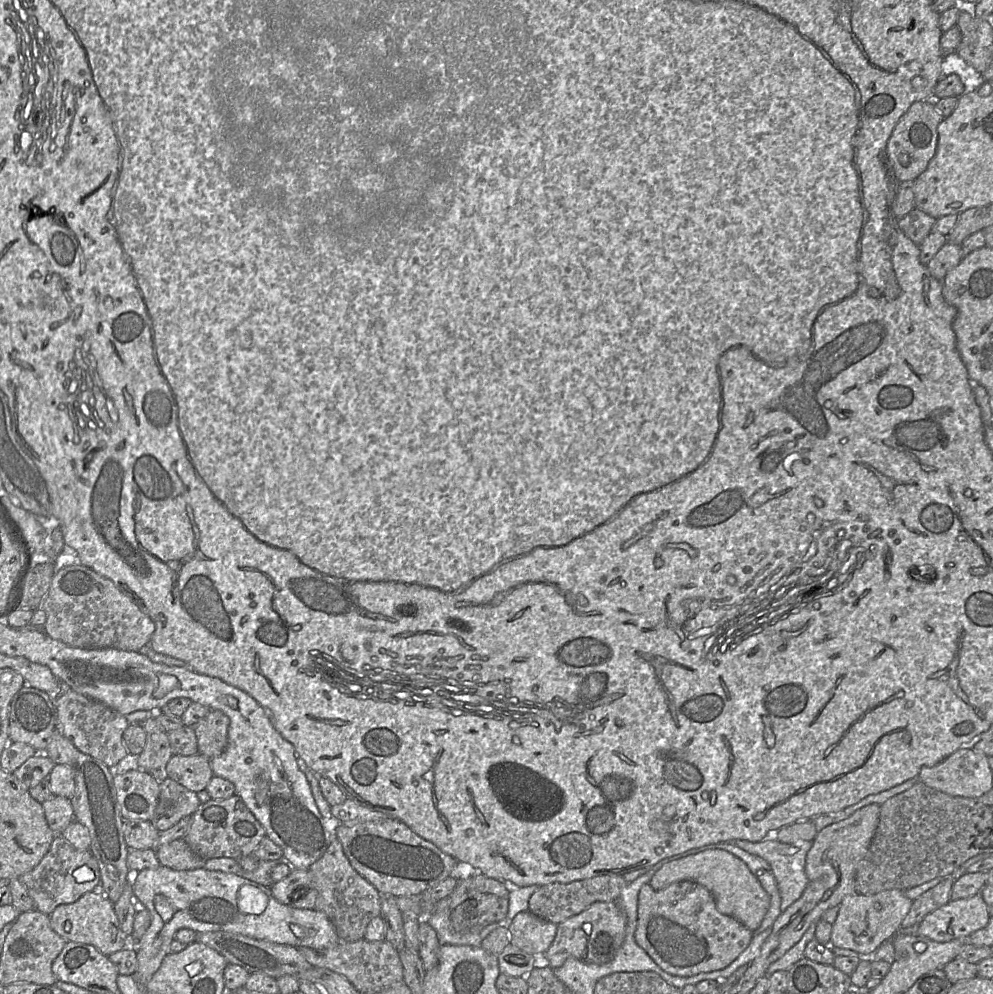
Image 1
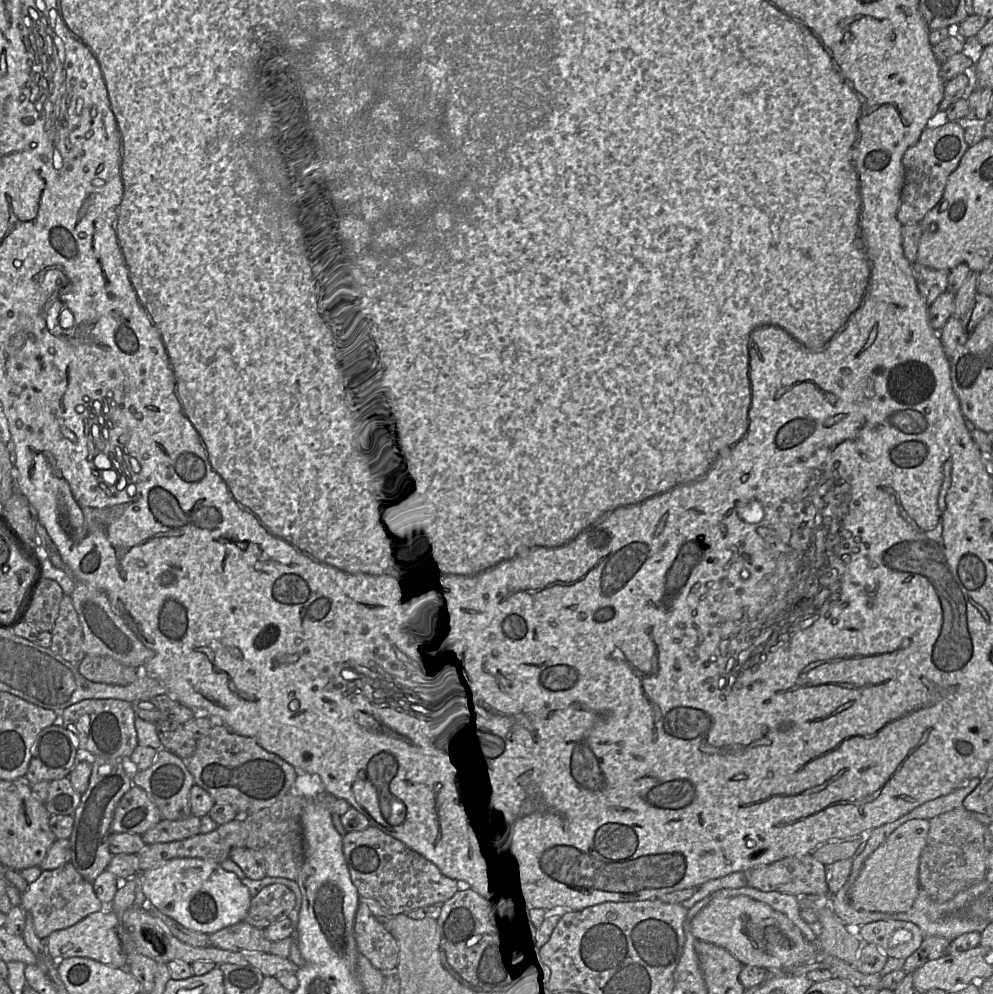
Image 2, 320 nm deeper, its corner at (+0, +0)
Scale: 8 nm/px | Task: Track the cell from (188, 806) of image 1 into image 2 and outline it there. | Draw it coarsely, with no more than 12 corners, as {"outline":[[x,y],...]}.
{"outline":[[200,818],[161,819],[141,835],[146,845],[199,834]]}

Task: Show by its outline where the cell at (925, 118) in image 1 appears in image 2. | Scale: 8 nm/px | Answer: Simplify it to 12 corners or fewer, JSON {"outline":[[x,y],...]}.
{"outline":[[964,122],[926,127],[904,153],[897,218],[941,200],[969,145]]}

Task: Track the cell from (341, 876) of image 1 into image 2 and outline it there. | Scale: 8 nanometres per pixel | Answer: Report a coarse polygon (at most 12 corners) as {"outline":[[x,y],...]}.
{"outline":[[359,901],[357,949],[386,976],[395,972],[393,935]]}

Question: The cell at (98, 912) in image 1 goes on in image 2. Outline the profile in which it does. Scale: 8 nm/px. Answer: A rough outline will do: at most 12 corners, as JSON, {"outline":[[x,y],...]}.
{"outline":[[109,907],[45,939],[56,961],[126,967],[120,918]]}

